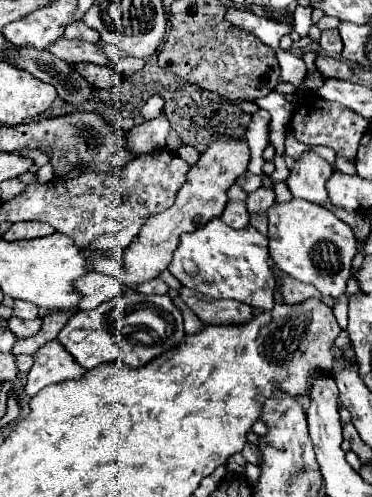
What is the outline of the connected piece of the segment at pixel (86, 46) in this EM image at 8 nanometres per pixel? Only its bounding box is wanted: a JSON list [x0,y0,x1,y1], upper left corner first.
[49,38,111,66]

